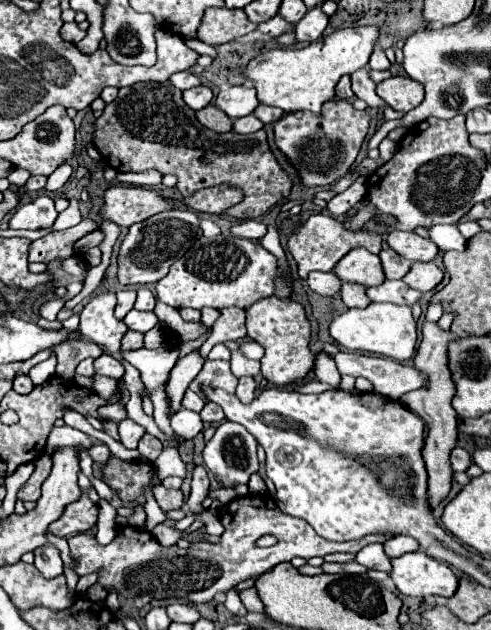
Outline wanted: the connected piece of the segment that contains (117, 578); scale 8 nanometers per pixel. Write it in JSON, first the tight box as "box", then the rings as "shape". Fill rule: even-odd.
{"box":[70,496,390,606],"shape":[[[240,496],[224,504],[218,510],[218,518],[224,526],[224,534],[216,544],[212,542],[192,542],[188,550],[178,546],[162,546],[154,536],[144,528],[134,526],[116,526],[116,536],[110,544],[102,546],[98,540],[88,534],[74,534],[70,542],[72,570],[78,576],[98,574],[98,584],[104,590],[114,590],[118,598],[136,598],[152,596],[154,600],[184,600],[194,606],[214,600],[216,594],[228,592],[242,580],[268,572],[280,562],[290,562],[294,556],[304,560],[312,556],[324,556],[330,552],[348,552],[356,554],[370,542],[386,542],[390,536],[364,536],[350,542],[332,542],[314,532],[314,528],[296,516],[288,516],[278,508],[272,496]],[[262,534],[272,534],[278,538],[278,544],[270,548],[258,548],[254,542]]]}

